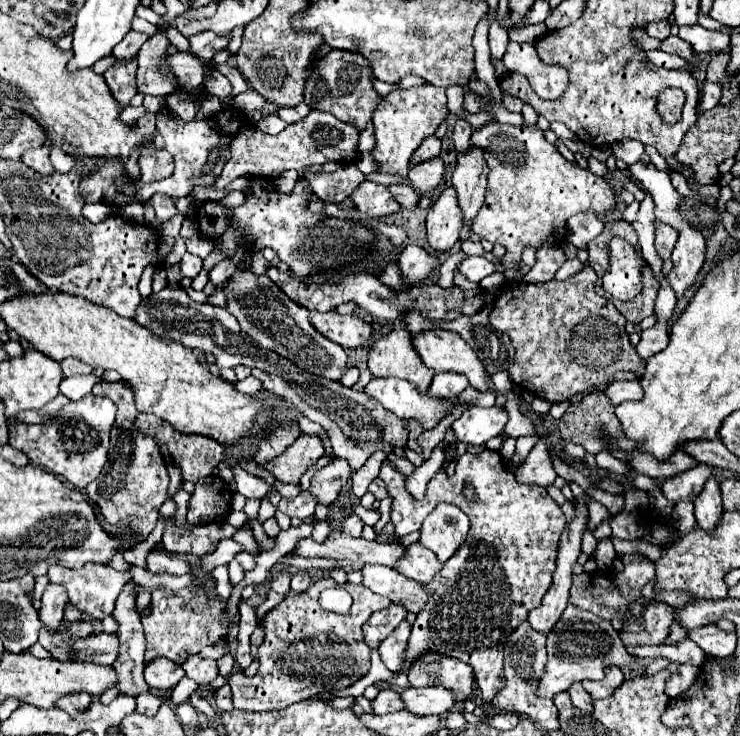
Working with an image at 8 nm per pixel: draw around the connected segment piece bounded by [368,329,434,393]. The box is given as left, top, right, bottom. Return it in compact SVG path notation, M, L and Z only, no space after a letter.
M394 329L382 337L368 357L368 369L374 377L398 377L414 383L426 393L434 371L428 369L412 345L412 335L406 329Z

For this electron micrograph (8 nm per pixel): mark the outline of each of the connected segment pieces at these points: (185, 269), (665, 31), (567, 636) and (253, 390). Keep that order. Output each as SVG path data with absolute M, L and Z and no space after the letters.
M184 253L184 257L182 257L182 261L180 261L180 269L182 269L182 275L186 275L186 277L196 277L198 273L200 273L200 269L202 269L202 259L200 257L196 257L196 255L192 255L192 253Z
M660 21L660 23L650 23L648 27L646 27L646 33L650 35L650 37L656 37L656 39L660 39L660 41L664 41L668 35L670 35L670 23L668 21Z
M568 605L556 623L556 627L548 635L548 661L546 661L546 675L540 683L540 697L552 699L556 693L566 691L572 683L592 679L600 681L604 677L606 667L624 667L628 663L638 661L636 655L630 655L624 643L618 637L618 631L612 627L610 621L604 621L588 611Z
M246 377L244 381L236 381L236 389L242 391L242 393L250 393L250 395L256 395L262 391L262 381L256 379L256 377Z

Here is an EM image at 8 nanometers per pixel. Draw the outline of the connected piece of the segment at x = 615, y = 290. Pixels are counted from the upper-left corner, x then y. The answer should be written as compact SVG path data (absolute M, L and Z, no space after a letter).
M612 237L612 267L602 277L604 289L620 301L630 301L642 291L644 257L622 237Z

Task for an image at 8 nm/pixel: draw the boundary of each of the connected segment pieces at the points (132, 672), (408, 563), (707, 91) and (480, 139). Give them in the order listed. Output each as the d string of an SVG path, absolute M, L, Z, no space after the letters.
M130 583L128 587L124 587L124 591L120 593L120 599L116 601L116 609L114 609L114 619L118 621L120 629L118 629L118 639L120 639L120 651L118 651L118 659L114 663L114 669L120 675L120 683L114 688L105 691L100 700L103 704L108 705L118 695L119 692L126 693L126 695L134 695L138 697L144 691L150 691L148 683L142 677L142 669L144 669L144 651L146 651L146 637L142 631L142 623L140 623L140 615L134 609L134 583Z
M412 543L408 547L408 555L400 561L400 567L396 569L404 571L404 575L408 575L410 579L416 579L426 585L440 573L442 567L444 563L432 551L420 547L420 543Z
M705 81L703 86L703 95L701 90L698 113L703 113L707 110L714 108L720 101L721 96L722 85L720 83Z
M488 123L482 129L474 131L470 141L472 145L484 149L484 157L490 169L484 205L472 219L470 227L482 239L488 239L490 243L500 243L502 247L506 247L506 255L502 257L504 269L518 271L520 261L522 261L522 251L526 247L534 247L538 251L546 247L550 237L554 237L554 241L562 241L566 237L568 219L572 215L594 213L600 221L608 221L608 213L616 209L616 193L606 183L606 179L590 173L588 169L582 169L578 163L566 161L558 153L558 149L544 139L542 129L538 129L536 125L512 127L512 125L502 125L502 123Z

